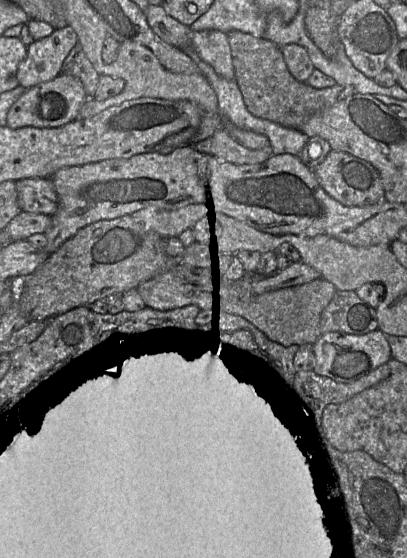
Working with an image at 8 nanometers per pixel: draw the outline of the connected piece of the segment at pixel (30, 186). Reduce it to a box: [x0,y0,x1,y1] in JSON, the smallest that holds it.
[16,178,58,216]

